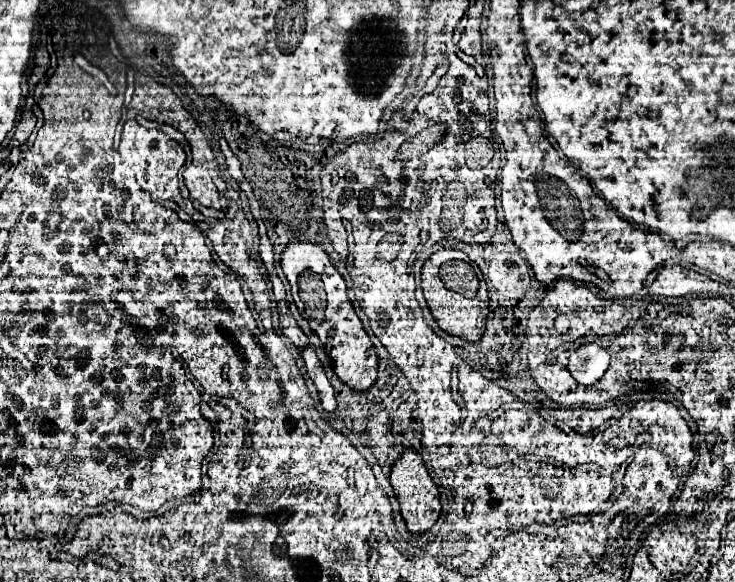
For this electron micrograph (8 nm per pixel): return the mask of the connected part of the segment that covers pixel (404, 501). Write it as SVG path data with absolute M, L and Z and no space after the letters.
M415 450L403 452L403 456L397 460L397 464L391 470L391 486L393 486L393 492L399 500L401 516L407 524L407 530L413 536L427 532L437 522L437 518L441 514L441 502L439 502L437 486L431 480L429 472L425 470L425 464L423 464L423 458L419 456L419 452L415 452Z

